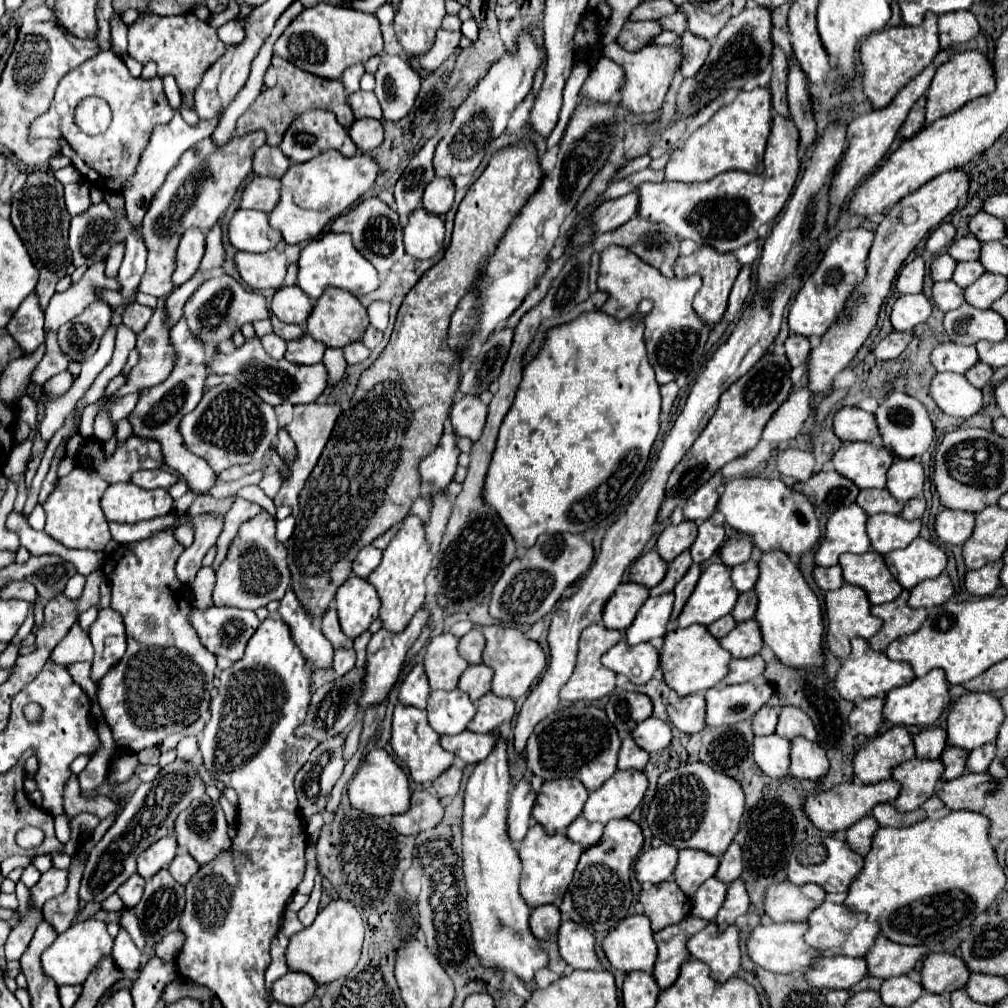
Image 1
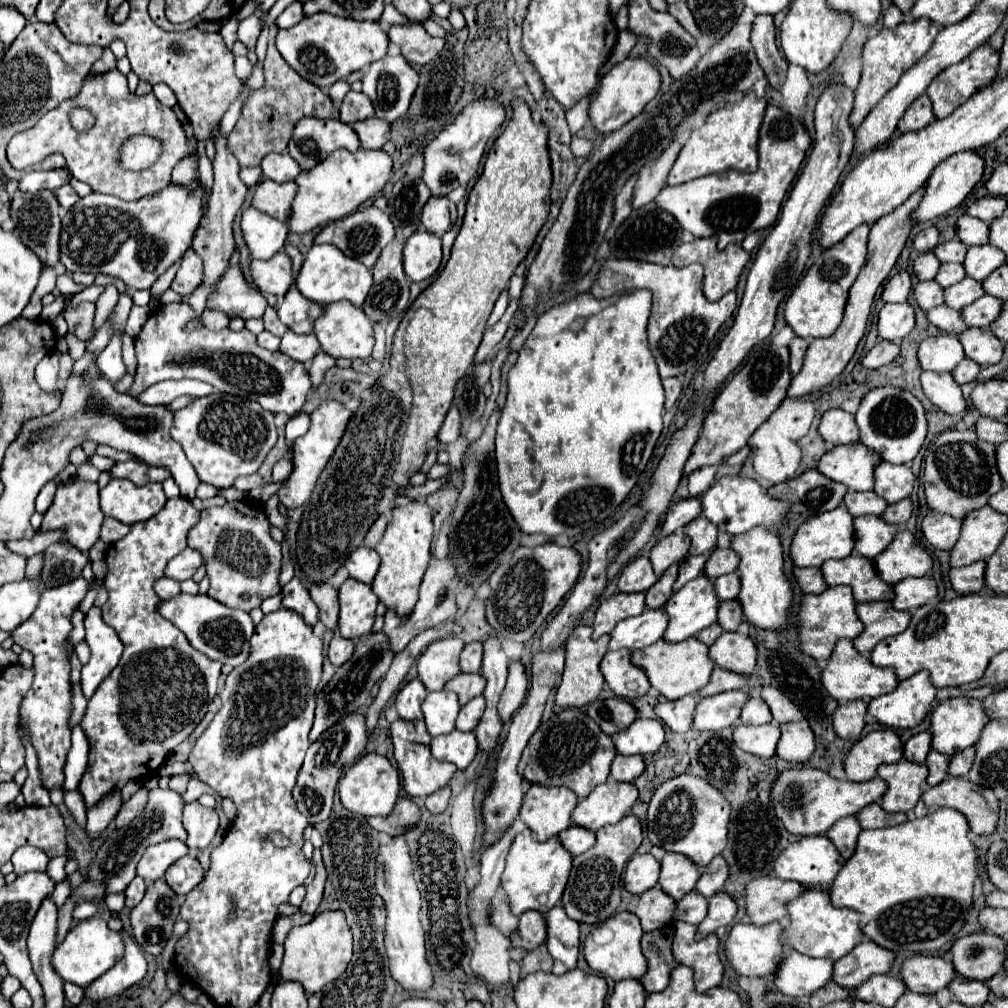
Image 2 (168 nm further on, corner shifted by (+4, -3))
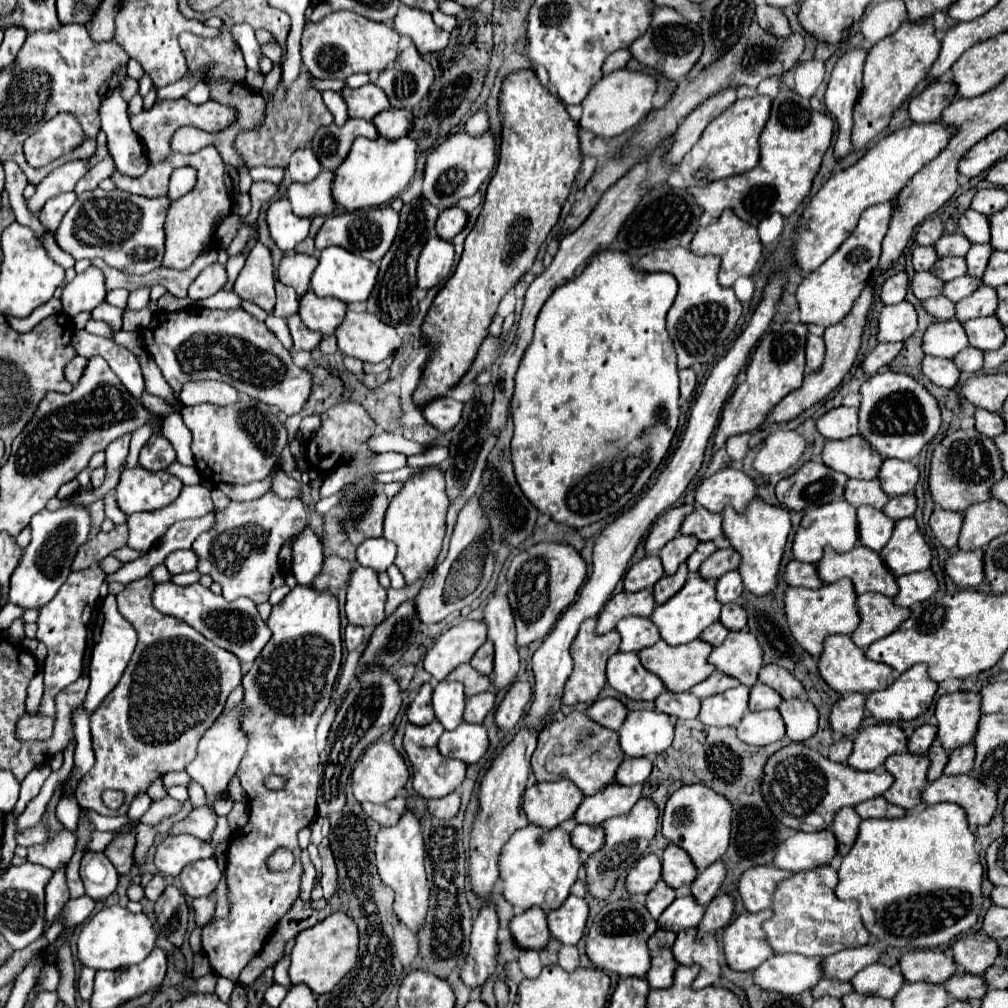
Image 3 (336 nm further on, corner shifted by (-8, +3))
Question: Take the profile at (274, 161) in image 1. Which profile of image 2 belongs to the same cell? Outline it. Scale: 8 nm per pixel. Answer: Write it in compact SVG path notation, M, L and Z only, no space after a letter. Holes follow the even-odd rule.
M270 153L262 161L262 173L266 179L272 179L276 183L286 183L294 181L302 173L302 169L296 163L296 159L292 159L288 153Z

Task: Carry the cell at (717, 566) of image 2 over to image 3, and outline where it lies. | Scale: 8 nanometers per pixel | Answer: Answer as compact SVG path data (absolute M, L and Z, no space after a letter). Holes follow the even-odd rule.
M734 547L728 549L718 549L716 553L712 553L704 565L700 567L700 575L706 579L720 579L724 573L738 569L740 565L740 553Z

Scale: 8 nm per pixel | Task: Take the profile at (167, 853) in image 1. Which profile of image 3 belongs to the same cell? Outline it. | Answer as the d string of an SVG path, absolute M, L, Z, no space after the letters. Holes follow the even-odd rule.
M176 835L164 837L154 851L154 865L162 875L180 875L180 871L198 859L206 859L214 855L214 847L204 843L192 835Z

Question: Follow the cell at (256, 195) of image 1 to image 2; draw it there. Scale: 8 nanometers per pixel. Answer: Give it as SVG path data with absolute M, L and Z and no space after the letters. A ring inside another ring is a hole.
M264 179L258 183L252 199L252 207L268 213L278 221L288 221L292 199L296 197L296 183L274 183Z

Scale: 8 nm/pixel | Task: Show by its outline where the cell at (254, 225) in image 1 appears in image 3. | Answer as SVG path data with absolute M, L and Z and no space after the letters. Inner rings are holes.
M278 199L268 205L266 221L268 221L270 237L284 253L292 251L296 243L306 239L310 229L310 219L296 217L286 199Z

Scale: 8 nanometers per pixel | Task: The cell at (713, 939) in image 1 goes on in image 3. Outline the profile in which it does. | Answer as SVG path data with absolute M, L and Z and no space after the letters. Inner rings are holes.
M696 927L680 931L676 937L676 943L672 947L674 959L684 965L698 963L702 969L694 981L694 987L708 987L720 979L720 949L716 943L716 937L712 933L704 935L702 939L696 939Z

